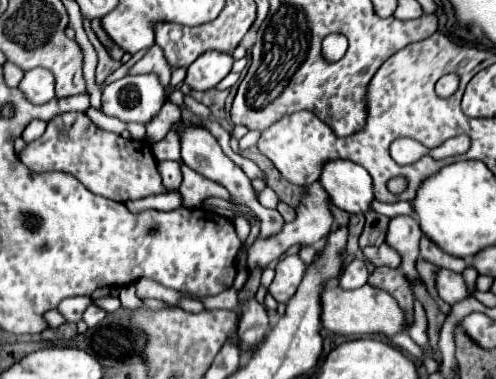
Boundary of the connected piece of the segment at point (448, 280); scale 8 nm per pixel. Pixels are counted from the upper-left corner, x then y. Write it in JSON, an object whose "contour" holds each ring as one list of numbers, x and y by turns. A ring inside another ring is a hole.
{"contour":[[440,270,440,272,438,272,438,280,436,280,436,288,438,288,440,298,442,298,444,302,448,302,450,306,456,304,458,300,464,300,464,298,468,296,464,276,458,274,458,272]]}

